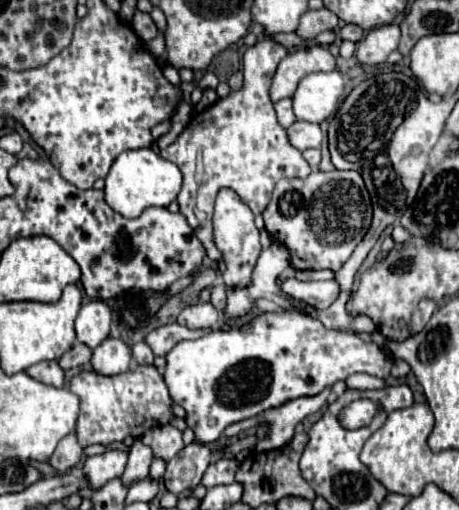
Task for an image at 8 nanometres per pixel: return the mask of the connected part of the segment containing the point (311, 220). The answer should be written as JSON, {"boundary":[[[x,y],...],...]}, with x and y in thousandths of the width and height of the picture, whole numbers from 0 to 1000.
{"boundary":[[[680,335],[667,351],[619,347],[575,410],[580,453],[632,492],[641,527],[741,527],[797,461],[806,433],[806,382],[776,335]]]}

